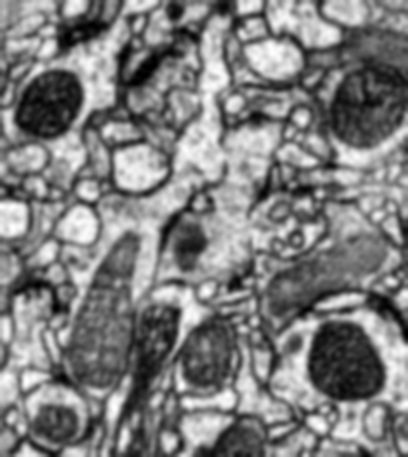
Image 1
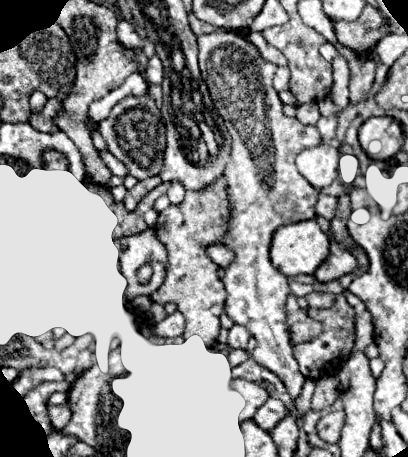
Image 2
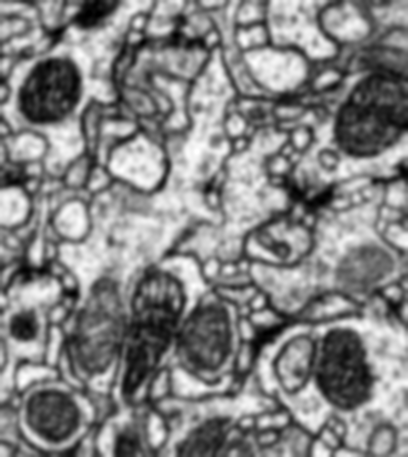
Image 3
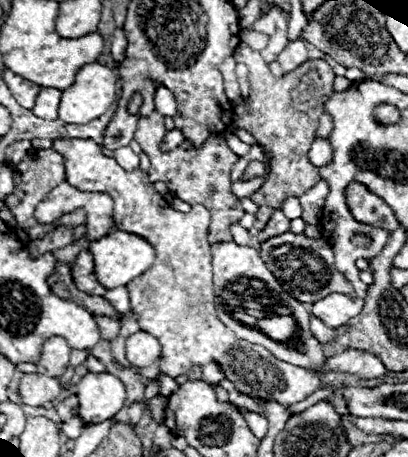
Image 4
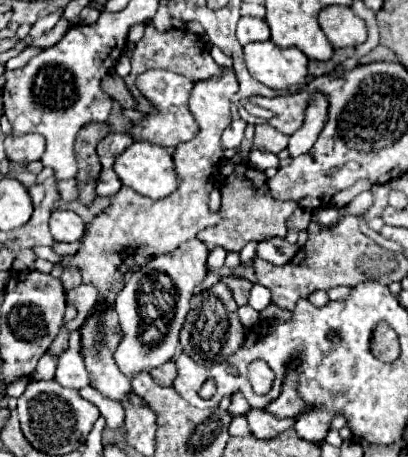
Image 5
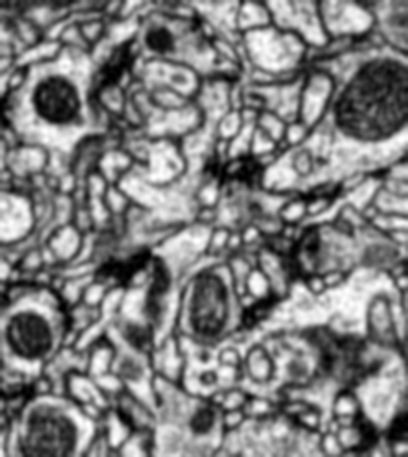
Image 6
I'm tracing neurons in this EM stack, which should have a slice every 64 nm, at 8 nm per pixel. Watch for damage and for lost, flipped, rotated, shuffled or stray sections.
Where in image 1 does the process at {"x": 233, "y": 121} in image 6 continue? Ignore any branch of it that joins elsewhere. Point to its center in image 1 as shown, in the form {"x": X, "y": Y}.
{"x": 234, "y": 105}

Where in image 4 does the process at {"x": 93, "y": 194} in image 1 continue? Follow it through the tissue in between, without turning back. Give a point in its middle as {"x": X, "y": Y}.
{"x": 119, "y": 297}

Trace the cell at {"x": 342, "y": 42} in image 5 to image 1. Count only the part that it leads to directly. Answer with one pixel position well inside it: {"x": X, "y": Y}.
{"x": 345, "y": 5}

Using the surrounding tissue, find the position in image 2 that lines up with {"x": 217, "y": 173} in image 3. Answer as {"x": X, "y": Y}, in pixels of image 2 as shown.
{"x": 224, "y": 282}

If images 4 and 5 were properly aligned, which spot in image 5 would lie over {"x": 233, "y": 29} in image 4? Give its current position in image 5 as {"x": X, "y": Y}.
{"x": 397, "y": 171}

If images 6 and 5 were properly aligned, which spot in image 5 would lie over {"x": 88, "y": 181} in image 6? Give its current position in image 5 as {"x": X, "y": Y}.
{"x": 87, "y": 168}

